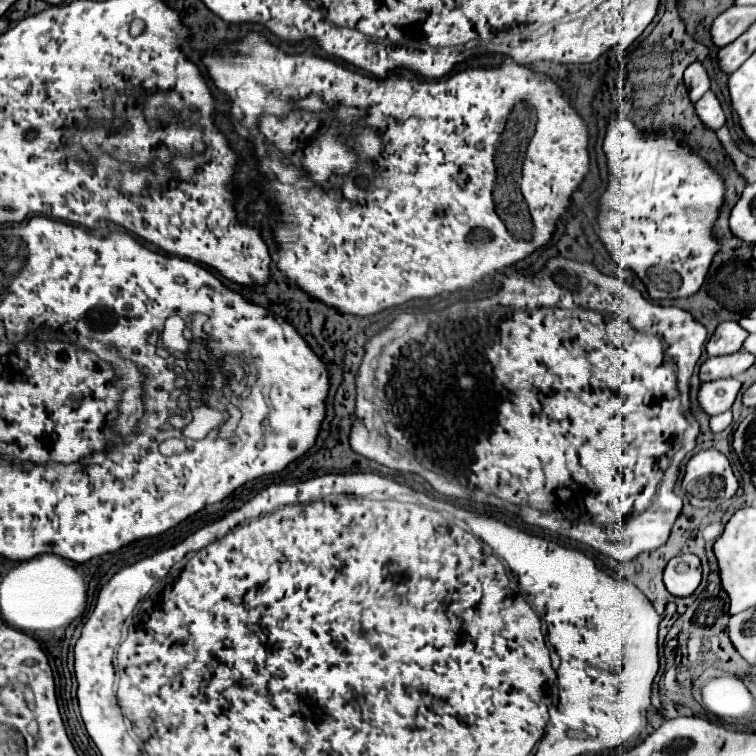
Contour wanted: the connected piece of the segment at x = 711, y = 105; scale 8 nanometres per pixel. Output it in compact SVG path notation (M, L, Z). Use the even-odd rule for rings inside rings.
M711 90L701 100L695 102L695 108L697 108L697 114L707 128L719 130L725 124L725 112L723 112L717 96Z

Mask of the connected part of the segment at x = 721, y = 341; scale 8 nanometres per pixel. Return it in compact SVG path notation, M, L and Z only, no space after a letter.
M721 322L719 328L713 332L713 336L707 342L707 354L723 356L723 354L739 352L747 336L749 332L743 330L737 322Z

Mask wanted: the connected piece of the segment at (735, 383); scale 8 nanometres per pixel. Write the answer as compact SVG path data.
M737 378L705 382L705 384L701 384L701 390L699 390L699 404L709 416L727 412L727 410L731 410L741 386L743 384Z

